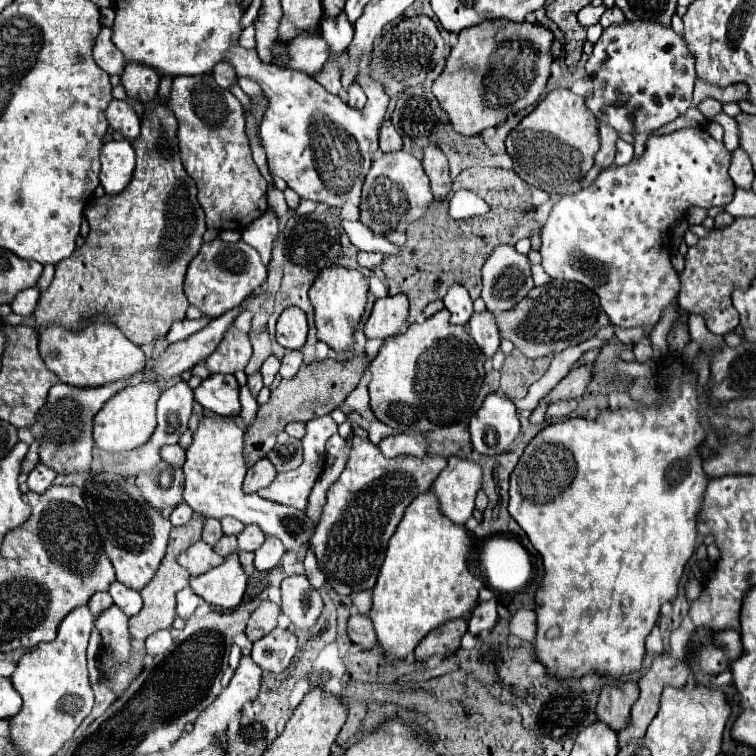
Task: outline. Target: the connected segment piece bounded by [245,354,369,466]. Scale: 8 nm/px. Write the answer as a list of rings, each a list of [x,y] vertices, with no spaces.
[[[355,354],[347,362],[337,362],[337,360],[325,358],[325,360],[317,360],[311,364],[303,364],[293,378],[281,380],[281,384],[271,392],[269,402],[259,406],[255,422],[249,424],[245,430],[247,466],[253,466],[255,460],[261,460],[263,456],[267,456],[267,452],[275,446],[277,434],[291,420],[311,420],[311,418],[325,416],[329,412],[333,412],[335,408],[339,408],[341,402],[347,398],[347,394],[357,388],[359,380],[367,368],[367,362],[369,362],[367,354]]]

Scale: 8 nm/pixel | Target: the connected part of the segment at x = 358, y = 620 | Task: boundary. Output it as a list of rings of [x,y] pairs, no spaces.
[[[353,614],[347,622],[347,634],[353,644],[371,650],[377,646],[377,636],[373,634],[373,624],[369,622],[369,616]]]

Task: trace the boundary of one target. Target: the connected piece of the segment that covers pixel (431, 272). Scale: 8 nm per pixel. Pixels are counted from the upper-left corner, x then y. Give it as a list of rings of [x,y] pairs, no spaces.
[[[467,168],[455,178],[453,188],[475,192],[489,204],[489,212],[483,216],[453,220],[447,214],[447,200],[435,200],[421,216],[423,220],[409,224],[407,242],[401,246],[401,252],[395,256],[385,254],[379,266],[387,276],[389,294],[405,294],[409,298],[409,324],[415,322],[429,302],[443,298],[453,284],[465,286],[471,298],[477,300],[481,294],[481,266],[489,258],[491,250],[499,244],[515,244],[521,238],[539,236],[541,232],[535,218],[535,206],[531,204],[533,188],[513,170]]]

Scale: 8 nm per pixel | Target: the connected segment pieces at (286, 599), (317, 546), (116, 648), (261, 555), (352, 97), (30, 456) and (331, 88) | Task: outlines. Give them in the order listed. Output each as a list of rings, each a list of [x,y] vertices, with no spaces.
[[[303,574],[289,576],[281,582],[281,610],[297,628],[311,628],[323,610],[319,592]]]
[[[353,436],[353,450],[349,454],[349,462],[345,470],[341,472],[339,480],[331,484],[327,490],[327,502],[323,506],[321,518],[315,526],[315,534],[311,538],[311,548],[317,556],[319,570],[325,574],[327,582],[337,594],[353,594],[361,590],[371,590],[375,586],[379,568],[385,558],[385,546],[389,538],[393,536],[395,528],[399,526],[405,508],[423,492],[427,492],[433,484],[433,480],[439,476],[439,472],[445,468],[443,456],[431,456],[415,458],[415,456],[395,456],[385,458],[377,444],[369,442],[367,438]]]
[[[111,606],[107,610],[103,610],[97,618],[95,618],[95,628],[101,632],[103,642],[107,644],[109,652],[113,654],[117,664],[127,662],[129,658],[129,632],[127,632],[127,616],[119,606]]]
[[[267,538],[263,542],[263,546],[255,552],[255,560],[253,560],[253,566],[259,570],[259,572],[269,572],[273,570],[281,556],[285,554],[285,548],[281,546],[281,540],[277,538]]]
[[[353,82],[353,84],[349,86],[347,92],[349,92],[349,100],[347,100],[349,106],[353,106],[353,108],[365,106],[365,92],[361,90],[361,86],[359,86],[357,82]]]
[[[33,442],[31,446],[29,446],[29,452],[27,452],[27,456],[23,458],[23,464],[21,464],[21,472],[25,472],[25,474],[29,474],[35,466],[39,464],[39,442]]]
[[[329,58],[329,60],[323,64],[323,68],[313,74],[313,78],[315,78],[327,92],[331,92],[331,94],[337,94],[337,92],[341,90],[341,82],[339,82],[339,78],[341,78],[341,68],[339,68],[339,64],[337,64],[335,58]]]

